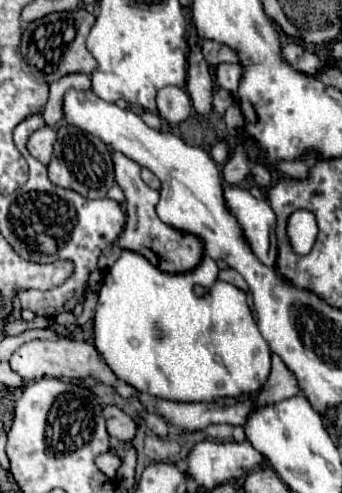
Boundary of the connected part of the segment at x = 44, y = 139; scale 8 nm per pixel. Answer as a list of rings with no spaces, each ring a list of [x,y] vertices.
[[[41,127],[35,133],[31,133],[29,141],[27,141],[27,149],[29,153],[39,159],[43,165],[49,163],[51,153],[53,153],[53,143],[55,143],[55,129],[53,127]]]

